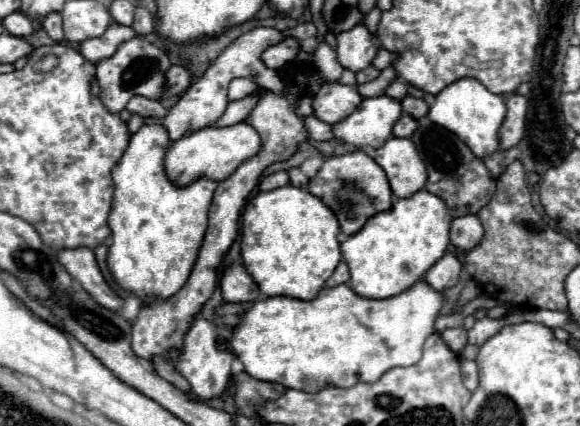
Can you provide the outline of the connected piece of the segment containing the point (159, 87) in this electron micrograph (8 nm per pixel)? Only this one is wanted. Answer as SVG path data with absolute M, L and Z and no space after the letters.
M134 37L124 41L118 51L100 63L96 63L96 79L100 85L100 101L110 113L120 113L126 109L126 103L134 95L144 95L152 99L160 99L166 91L164 87L164 73L170 67L170 59L166 51L156 47L154 43L146 41L144 37Z

